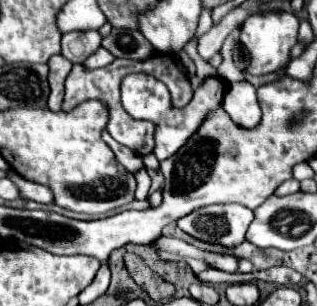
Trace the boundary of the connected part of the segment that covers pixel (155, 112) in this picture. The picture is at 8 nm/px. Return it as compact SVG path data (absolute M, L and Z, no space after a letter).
M128 75L122 81L122 105L124 109L134 117L134 119L148 119L156 125L156 147L154 147L154 155L158 157L158 161L164 161L168 157L172 157L190 137L190 133L194 133L202 119L206 117L208 111L216 109L218 105L222 105L222 97L224 97L224 79L220 77L210 77L206 79L196 91L192 101L182 107L182 109L174 109L172 101L170 101L170 93L166 91L166 85L162 81L158 81L152 75Z

